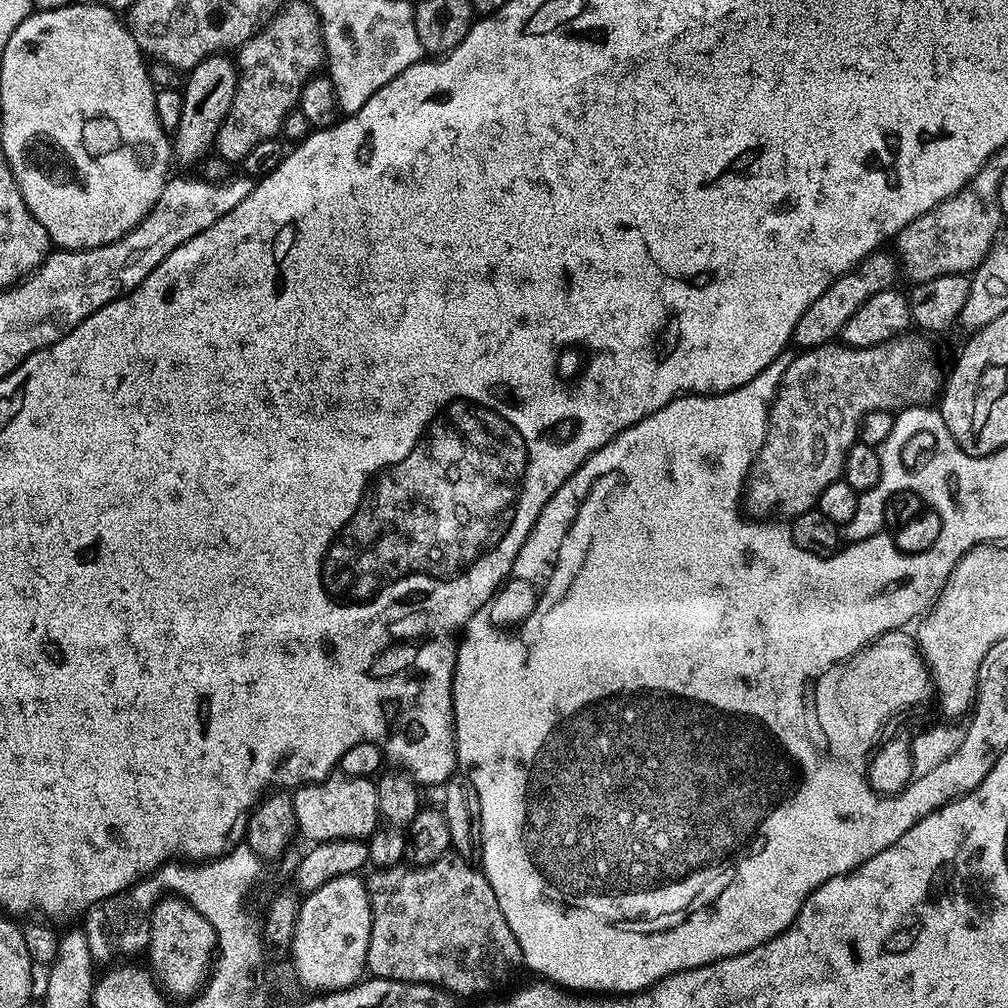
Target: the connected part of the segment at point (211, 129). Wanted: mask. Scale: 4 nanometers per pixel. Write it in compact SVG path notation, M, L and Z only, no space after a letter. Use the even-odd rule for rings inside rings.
M228 54L208 56L187 73L188 85L182 88L182 122L174 133L174 156L184 164L201 161L213 151L216 135L234 102L238 64Z

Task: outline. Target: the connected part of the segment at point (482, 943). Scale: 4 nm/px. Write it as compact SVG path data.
M449 854L433 864L376 868L367 873L372 911L367 971L375 979L432 984L463 998L498 991L515 974L516 967L521 967L520 947L502 914L502 906L498 906L483 871L472 863L471 859Z

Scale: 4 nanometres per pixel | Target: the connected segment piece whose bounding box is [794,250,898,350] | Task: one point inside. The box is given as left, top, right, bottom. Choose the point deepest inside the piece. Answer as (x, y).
(825, 321)

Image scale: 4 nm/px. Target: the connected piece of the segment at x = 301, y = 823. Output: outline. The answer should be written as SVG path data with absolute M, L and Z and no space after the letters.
M333 774L324 780L297 787L292 792L292 805L296 815L296 826L299 835L305 836L308 842L321 840L364 840L371 836L372 831L381 823L382 817L378 810L378 794L375 783L369 778L354 778L343 774Z

